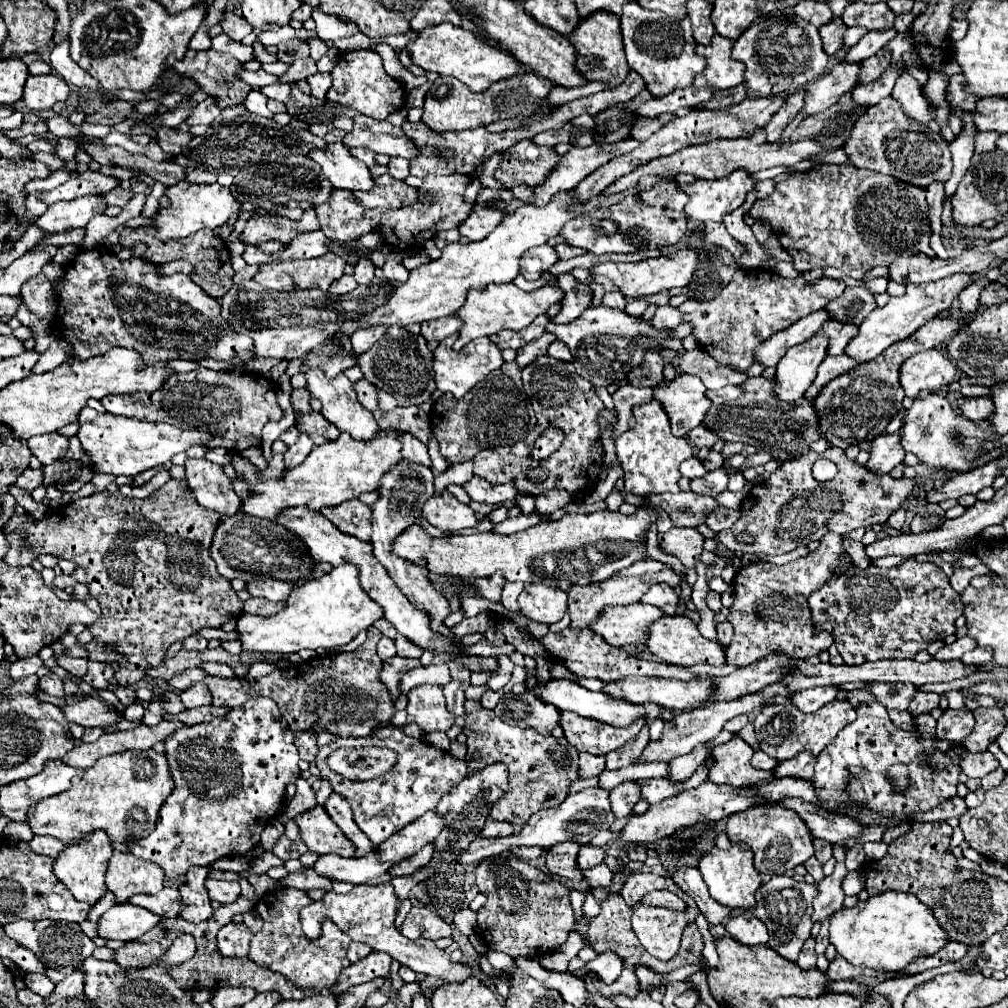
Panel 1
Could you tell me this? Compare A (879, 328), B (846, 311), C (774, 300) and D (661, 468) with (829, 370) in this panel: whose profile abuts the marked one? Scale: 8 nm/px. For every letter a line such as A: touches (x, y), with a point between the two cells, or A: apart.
A: touches (852, 357)
B: apart
C: apart
D: apart

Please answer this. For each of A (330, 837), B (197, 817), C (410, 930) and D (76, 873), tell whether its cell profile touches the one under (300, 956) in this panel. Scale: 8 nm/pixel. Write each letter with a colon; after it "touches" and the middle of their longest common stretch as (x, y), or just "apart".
A: apart
B: apart
C: apart
D: apart

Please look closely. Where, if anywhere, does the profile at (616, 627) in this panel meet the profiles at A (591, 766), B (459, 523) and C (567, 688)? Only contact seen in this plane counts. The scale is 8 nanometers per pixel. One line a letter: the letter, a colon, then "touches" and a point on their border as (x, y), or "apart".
A: apart
B: apart
C: apart

